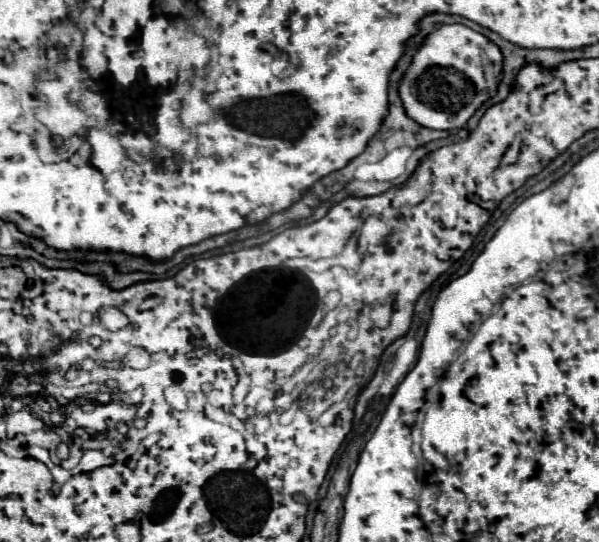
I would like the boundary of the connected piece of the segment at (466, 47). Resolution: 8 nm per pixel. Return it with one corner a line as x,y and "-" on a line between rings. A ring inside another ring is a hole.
440,25
434,29
424,37
398,83
398,95
406,115
428,129
464,127
492,93
488,89
486,61
492,65
490,81
496,85
502,75
502,53
490,39
466,25

